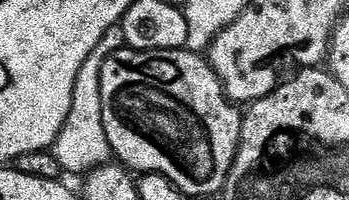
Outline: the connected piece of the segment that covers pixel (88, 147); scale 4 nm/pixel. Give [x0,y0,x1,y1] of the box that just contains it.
[50,28,118,166]

